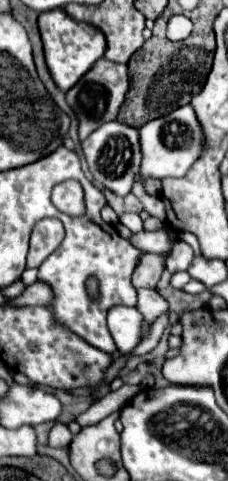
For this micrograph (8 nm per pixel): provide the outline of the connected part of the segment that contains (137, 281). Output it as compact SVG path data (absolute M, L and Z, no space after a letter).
M146 254L140 262L140 266L136 266L134 274L132 274L132 286L136 290L140 288L156 288L162 272L164 272L164 254Z

